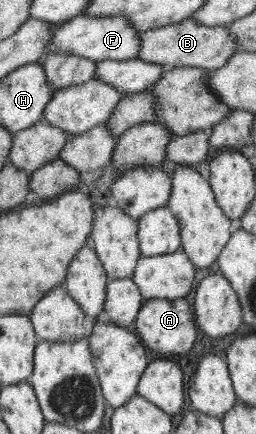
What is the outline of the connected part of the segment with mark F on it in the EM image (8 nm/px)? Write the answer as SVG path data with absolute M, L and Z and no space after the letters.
M83 16L73 18L70 21L65 21L63 24L57 24L54 29L54 36L51 39L51 44L48 46L48 52L44 54L43 59L49 53L69 53L71 56L79 55L83 58L88 58L97 61L127 61L138 58L138 52L142 48L140 41L141 31L138 31L127 18L91 18L91 16Z

